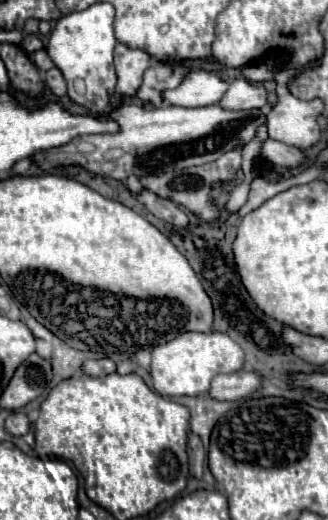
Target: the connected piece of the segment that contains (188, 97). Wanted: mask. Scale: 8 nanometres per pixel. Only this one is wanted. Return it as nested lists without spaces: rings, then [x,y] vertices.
[[[198,70],[198,72],[192,72],[176,90],[166,92],[164,100],[184,108],[210,106],[222,100],[228,86],[230,86],[230,80],[220,76],[218,72]]]

